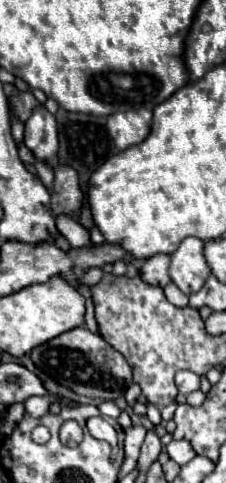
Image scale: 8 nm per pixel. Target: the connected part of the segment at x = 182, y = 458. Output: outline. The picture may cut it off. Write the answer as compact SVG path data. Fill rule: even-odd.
M173 440L171 444L167 444L167 454L169 454L169 458L175 460L179 466L183 466L183 464L187 464L189 460L195 458L195 452L193 452L191 444L185 442L185 440Z

